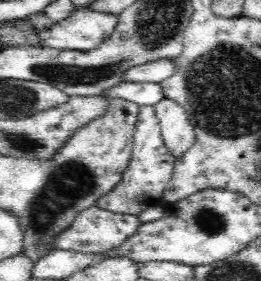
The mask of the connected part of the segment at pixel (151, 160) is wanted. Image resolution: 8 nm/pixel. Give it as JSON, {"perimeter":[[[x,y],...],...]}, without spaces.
{"perimeter":[[[154,105],[139,107],[133,139],[132,156],[124,174],[122,174],[121,181],[108,194],[102,195],[96,200],[96,207],[111,212],[139,216],[150,206],[156,206],[158,202],[162,201],[162,194],[170,186],[178,158],[172,155],[164,144]]]}

